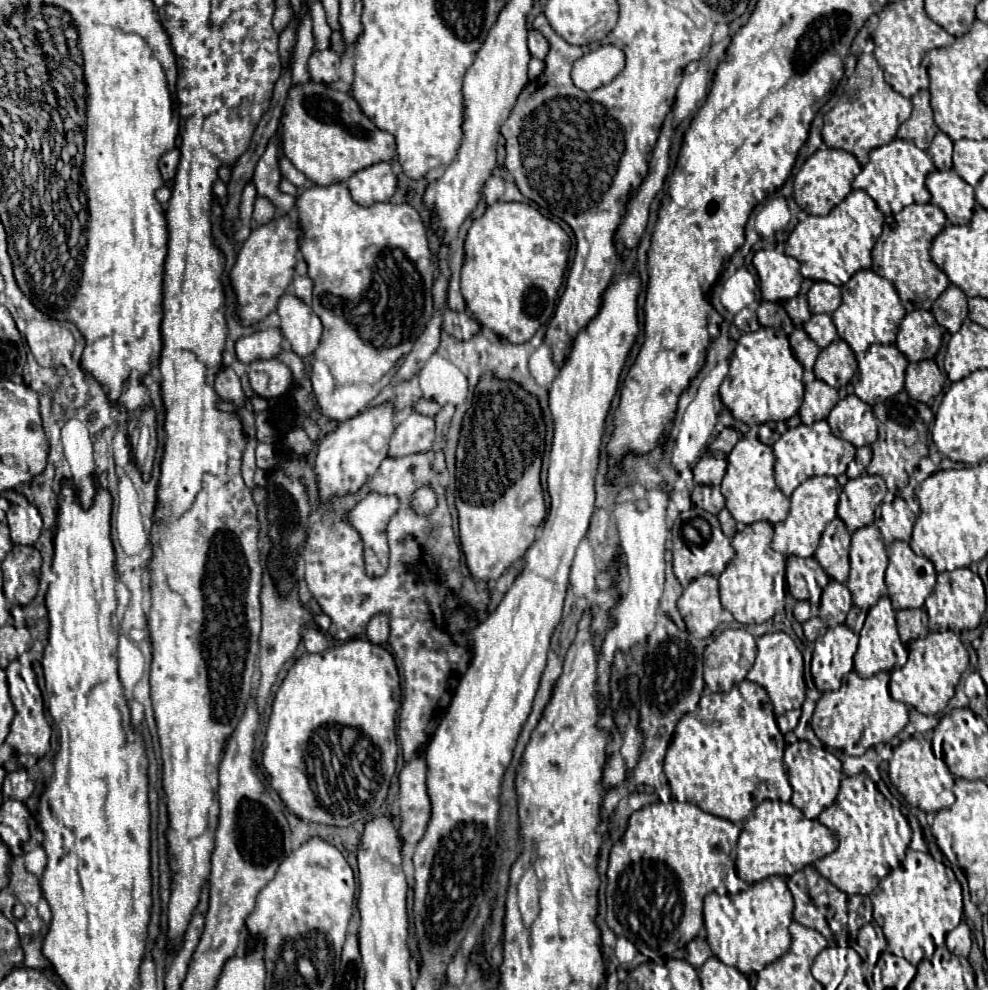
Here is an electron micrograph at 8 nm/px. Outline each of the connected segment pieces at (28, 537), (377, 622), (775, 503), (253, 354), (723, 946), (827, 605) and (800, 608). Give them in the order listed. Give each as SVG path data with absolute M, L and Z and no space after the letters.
M12 504L6 512L6 520L14 544L34 544L43 528L41 515L34 504L26 508Z
M378 614L370 620L368 624L368 632L366 632L366 638L368 642L372 644L384 644L388 640L388 634L390 634L390 626L388 626L388 616L384 614Z
M740 438L728 456L728 470L722 480L722 494L726 498L726 508L736 522L754 524L766 520L770 524L788 518L790 498L786 498L774 482L774 452L770 446L762 444L758 438Z
M268 328L254 332L250 336L242 336L236 340L236 358L242 364L250 364L254 360L270 360L282 350L282 332L278 328Z
M782 876L764 878L756 884L752 884L748 890L738 892L738 894L722 896L716 892L708 894L704 898L704 924L706 924L706 932L708 932L706 938L708 938L712 954L718 960L722 960L724 964L738 968L742 974L764 970L768 964L772 964L774 960L778 960L782 954L786 954L790 950L788 926L792 922L792 910L794 910L792 894Z
M830 580L828 586L822 590L822 602L820 602L820 614L818 614L822 622L826 622L830 628L844 624L850 608L852 608L852 598L846 584Z
M796 602L796 606L794 606L794 618L798 620L798 622L806 622L810 618L817 616L818 606L813 605L810 602Z

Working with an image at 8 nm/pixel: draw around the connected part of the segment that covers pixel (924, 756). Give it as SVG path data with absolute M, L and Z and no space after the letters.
M936 728L931 741L913 736L906 742L900 742L894 748L894 756L888 762L888 774L892 784L896 786L896 790L906 798L906 802L910 806L916 806L924 812L938 812L938 810L950 808L954 804L952 786L954 786L955 779L944 762L942 734L940 732L936 734Z

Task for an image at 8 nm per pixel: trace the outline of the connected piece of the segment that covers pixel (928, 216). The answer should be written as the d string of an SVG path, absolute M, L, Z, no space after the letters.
M912 204L884 220L884 230L872 250L872 270L896 286L906 312L930 310L932 302L950 284L946 274L930 258L930 244L944 226L946 216L934 204Z

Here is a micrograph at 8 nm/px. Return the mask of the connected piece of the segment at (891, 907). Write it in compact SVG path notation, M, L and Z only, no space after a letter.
M906 850L902 864L882 878L870 894L870 900L874 904L874 920L884 930L886 950L906 958L914 966L926 956L926 950L942 946L946 934L956 928L963 917L960 883L950 868L934 860L928 852Z

